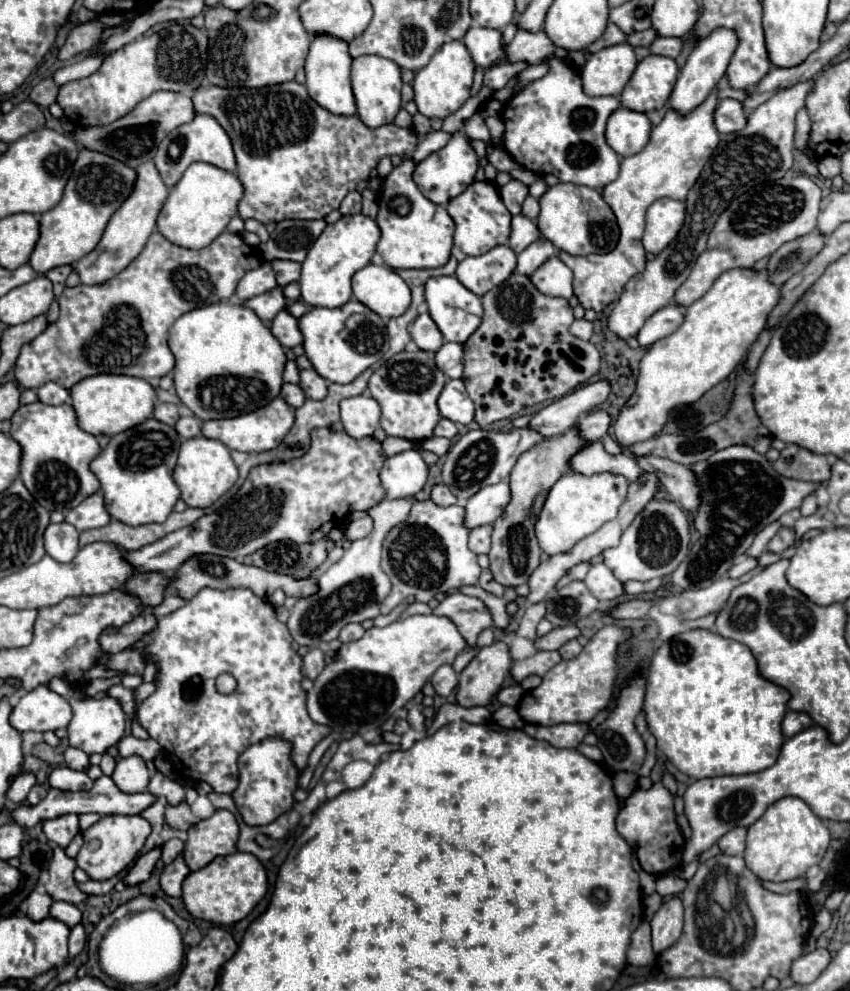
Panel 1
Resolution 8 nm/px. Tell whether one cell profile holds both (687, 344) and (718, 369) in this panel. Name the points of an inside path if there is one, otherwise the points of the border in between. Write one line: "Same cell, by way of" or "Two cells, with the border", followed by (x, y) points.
Same cell, by way of (703, 367), (719, 362), (719, 369)

